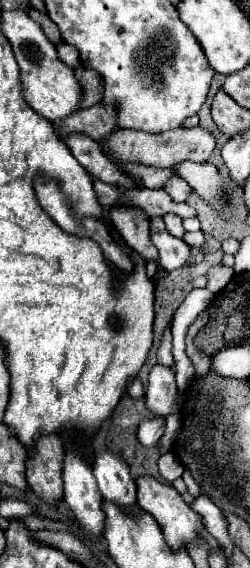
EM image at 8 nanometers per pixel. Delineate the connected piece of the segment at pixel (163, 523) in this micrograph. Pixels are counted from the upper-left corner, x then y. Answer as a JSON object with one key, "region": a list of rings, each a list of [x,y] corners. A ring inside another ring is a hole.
{"region":[[[142,475],[138,479],[138,505],[144,511],[148,511],[158,521],[158,525],[160,525],[160,529],[164,533],[164,541],[172,549],[178,549],[178,545],[188,545],[190,547],[190,539],[192,537],[200,537],[200,529],[204,527],[200,515],[196,515],[190,509],[190,505],[184,503],[184,499],[180,497],[180,493],[172,485],[158,483],[158,479],[154,479],[150,475]]]}

